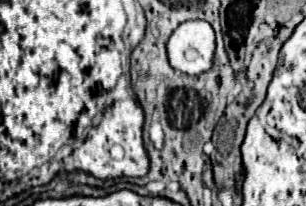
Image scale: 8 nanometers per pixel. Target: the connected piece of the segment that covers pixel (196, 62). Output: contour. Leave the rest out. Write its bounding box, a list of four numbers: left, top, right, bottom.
[166,20,216,74]

